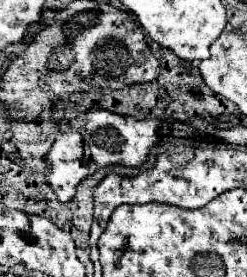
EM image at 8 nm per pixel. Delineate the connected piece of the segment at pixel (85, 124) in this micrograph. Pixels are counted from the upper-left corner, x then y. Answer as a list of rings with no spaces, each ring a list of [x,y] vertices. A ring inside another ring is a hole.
[[[91,109],[69,123],[69,129],[57,131],[57,139],[53,143],[53,149],[47,155],[47,181],[57,193],[61,203],[69,203],[75,197],[77,185],[93,175],[97,169],[109,167],[109,165],[123,165],[129,169],[141,167],[147,157],[147,119],[137,121],[135,117],[123,117],[105,109]]]

